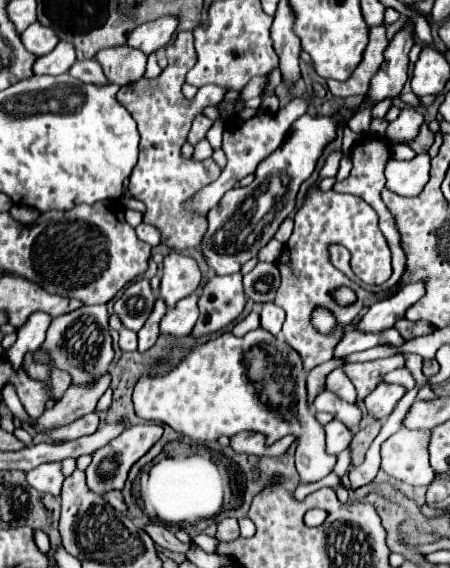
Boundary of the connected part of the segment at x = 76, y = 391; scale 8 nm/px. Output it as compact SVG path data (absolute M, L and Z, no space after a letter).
M103 374L101 378L93 380L93 384L71 386L63 394L63 398L37 420L37 426L51 428L59 424L69 424L75 418L93 412L97 406L97 400L109 388L109 382L111 382L111 374Z

